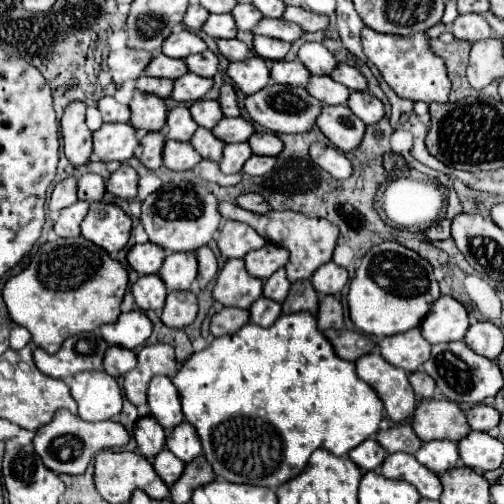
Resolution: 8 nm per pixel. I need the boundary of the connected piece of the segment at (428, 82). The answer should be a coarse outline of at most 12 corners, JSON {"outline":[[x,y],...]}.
{"outline":[[362,30],[368,60],[412,102],[448,102],[444,62],[424,34]]}

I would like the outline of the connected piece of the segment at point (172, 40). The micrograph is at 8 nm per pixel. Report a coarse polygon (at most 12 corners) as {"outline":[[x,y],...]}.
{"outline":[[176,30],[162,42],[162,52],[186,58],[206,50],[204,40]]}

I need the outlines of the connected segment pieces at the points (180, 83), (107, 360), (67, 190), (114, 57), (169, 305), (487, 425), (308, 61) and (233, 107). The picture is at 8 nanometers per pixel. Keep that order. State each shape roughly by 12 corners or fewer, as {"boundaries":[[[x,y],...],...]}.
{"boundaries":[[[184,74],[174,80],[170,98],[196,102],[210,88],[212,78]],[[110,346],[106,374],[118,378],[136,366],[132,350]],[[76,178],[58,182],[50,196],[50,210],[74,204]],[[110,52],[108,68],[120,86],[142,76],[150,52]],[[168,292],[162,322],[188,326],[198,314],[192,292]],[[488,404],[466,410],[472,430],[488,432],[500,422],[498,410]],[[318,42],[302,44],[298,58],[310,74],[330,74],[336,58]],[[222,84],[218,102],[224,116],[240,116],[232,84]]]}

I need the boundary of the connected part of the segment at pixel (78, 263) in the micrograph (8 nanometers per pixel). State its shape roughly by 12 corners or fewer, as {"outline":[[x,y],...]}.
{"outline":[[46,242],[2,296],[38,348],[116,322],[126,268]]}

